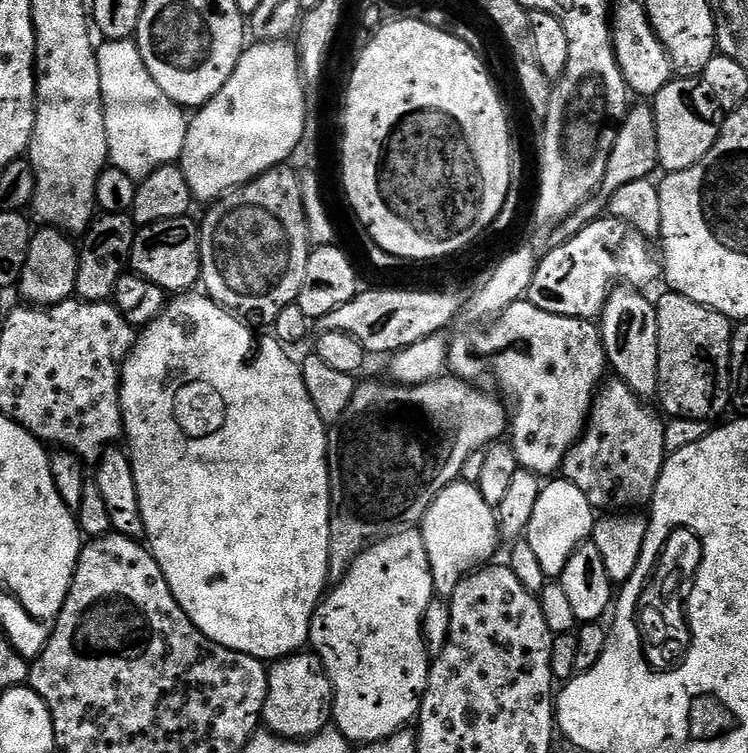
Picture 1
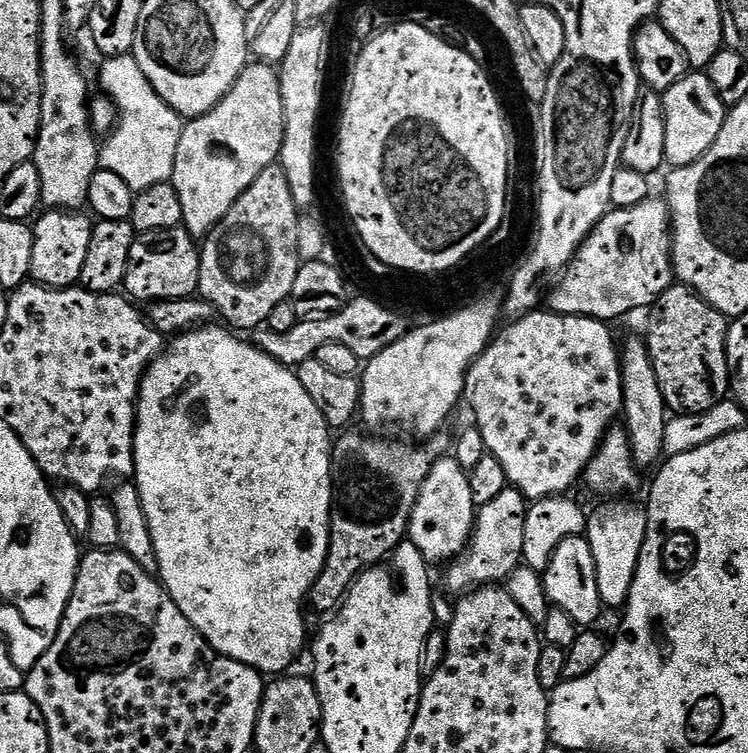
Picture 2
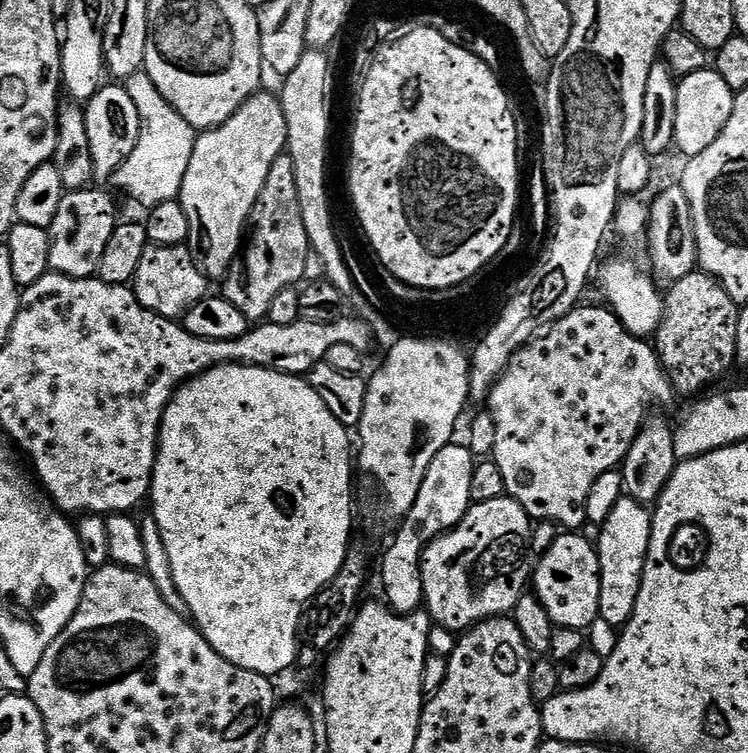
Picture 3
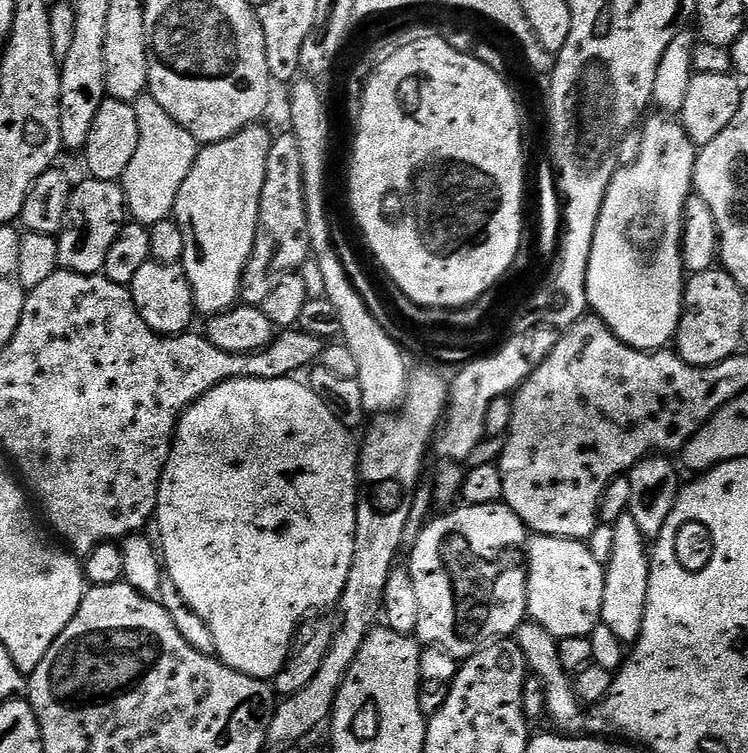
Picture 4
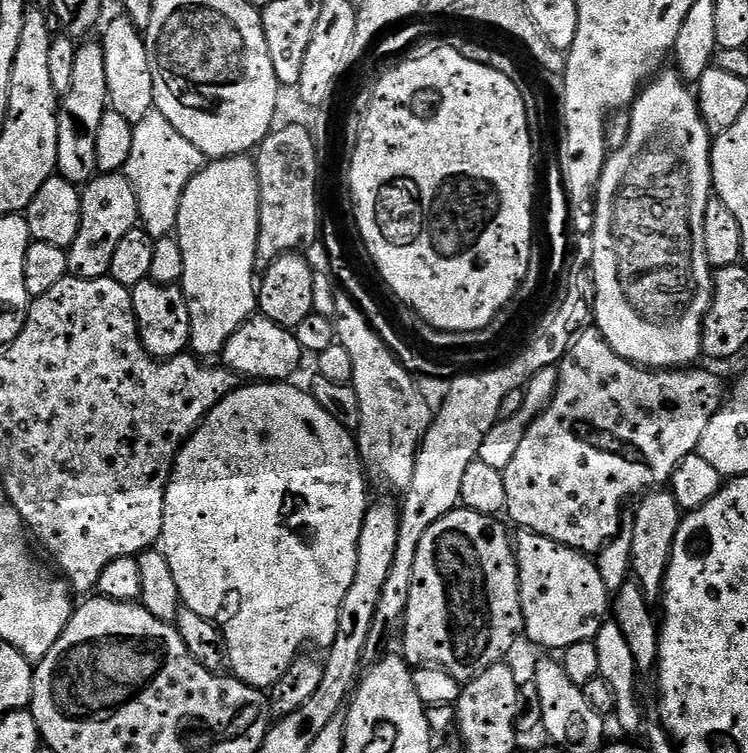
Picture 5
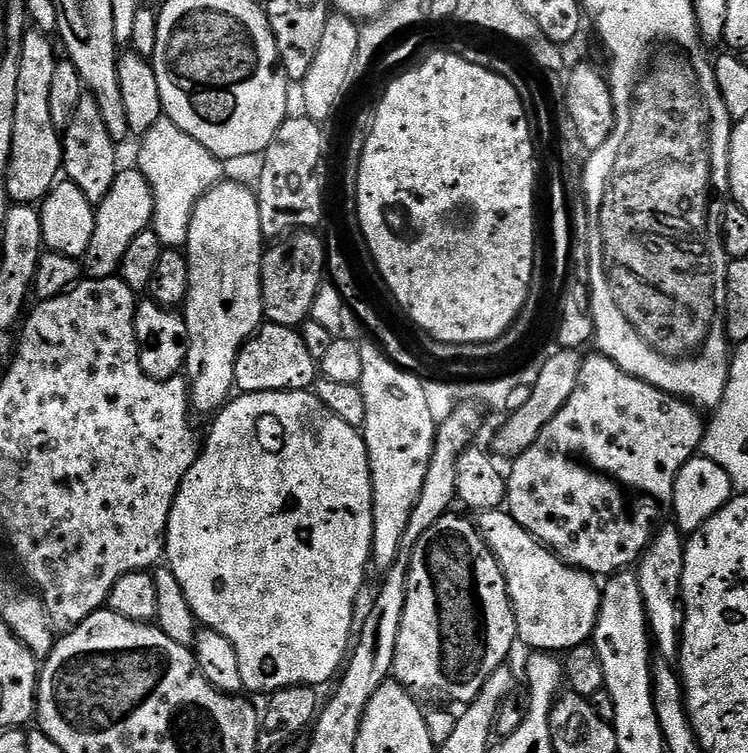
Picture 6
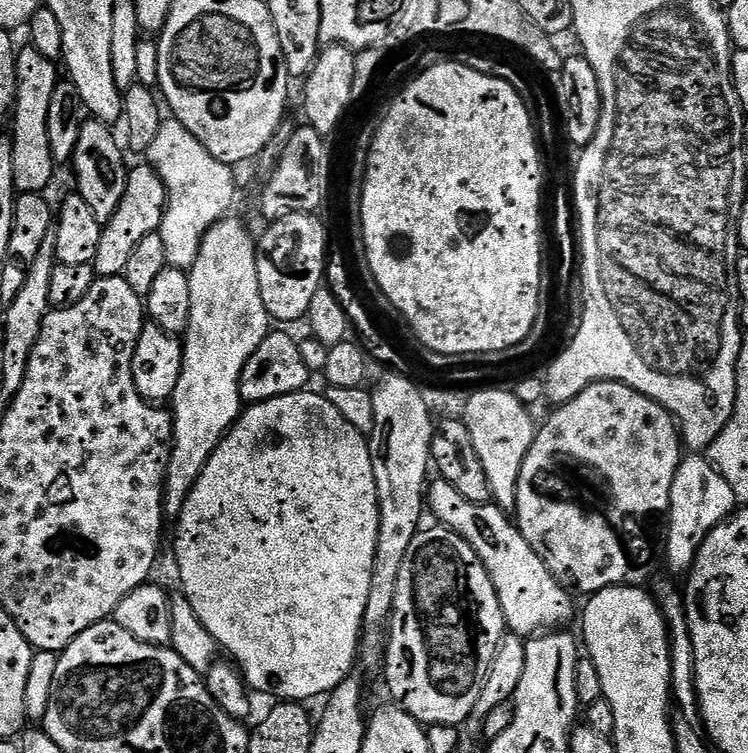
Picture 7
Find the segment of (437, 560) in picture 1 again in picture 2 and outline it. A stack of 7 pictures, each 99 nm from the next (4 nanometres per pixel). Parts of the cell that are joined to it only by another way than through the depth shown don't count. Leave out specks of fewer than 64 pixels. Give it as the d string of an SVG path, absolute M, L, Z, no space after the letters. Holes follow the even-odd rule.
M441 458L437 460L436 467L426 478L422 490L416 499L414 514L408 523L407 539L430 562L444 560L451 562L468 546L472 538L472 530L476 523L478 505L470 494L468 473L458 466L454 458Z

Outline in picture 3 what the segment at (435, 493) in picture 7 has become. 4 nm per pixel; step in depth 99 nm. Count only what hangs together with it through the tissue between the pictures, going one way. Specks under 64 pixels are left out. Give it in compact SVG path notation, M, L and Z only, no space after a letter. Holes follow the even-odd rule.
M560 534L543 555L540 565L534 568L534 595L546 606L552 623L557 628L587 630L599 610L599 558L593 541L584 534Z

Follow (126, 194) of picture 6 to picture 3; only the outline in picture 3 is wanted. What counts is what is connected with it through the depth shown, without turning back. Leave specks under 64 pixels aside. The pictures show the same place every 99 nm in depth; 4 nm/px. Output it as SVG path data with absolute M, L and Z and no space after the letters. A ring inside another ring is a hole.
M96 186L65 191L62 202L58 202L58 214L54 214L54 222L47 228L49 269L79 280L95 277L106 242L110 242L117 223L115 202Z

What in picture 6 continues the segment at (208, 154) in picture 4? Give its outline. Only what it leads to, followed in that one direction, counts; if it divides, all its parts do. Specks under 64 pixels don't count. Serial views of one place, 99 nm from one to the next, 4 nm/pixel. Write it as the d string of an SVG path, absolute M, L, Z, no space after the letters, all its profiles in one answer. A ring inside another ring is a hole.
M225 179L201 196L190 218L188 298L182 315L188 331L186 379L190 404L200 412L215 414L234 392L234 362L242 346L264 320L260 262L266 251L256 193L244 184Z

